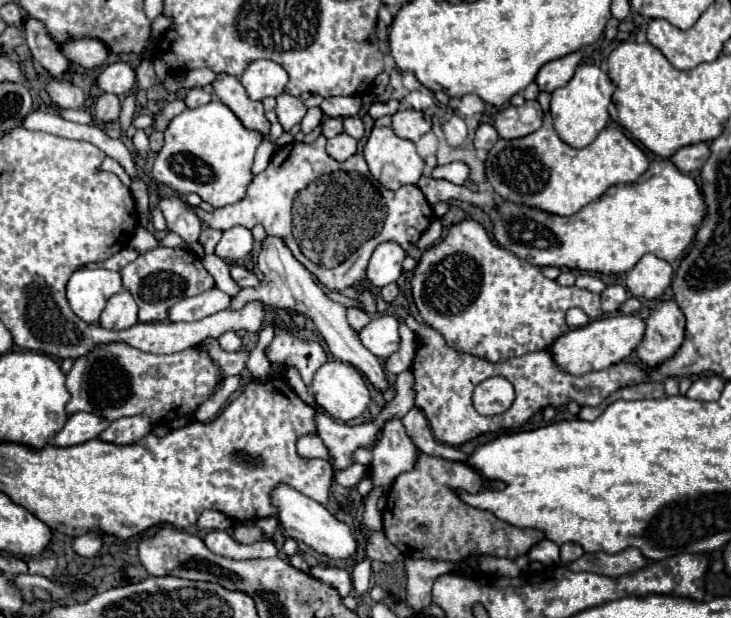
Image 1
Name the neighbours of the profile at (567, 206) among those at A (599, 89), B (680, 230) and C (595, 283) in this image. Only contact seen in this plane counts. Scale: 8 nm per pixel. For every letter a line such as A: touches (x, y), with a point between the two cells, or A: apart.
A: touches (567, 143)
B: touches (583, 206)
C: apart

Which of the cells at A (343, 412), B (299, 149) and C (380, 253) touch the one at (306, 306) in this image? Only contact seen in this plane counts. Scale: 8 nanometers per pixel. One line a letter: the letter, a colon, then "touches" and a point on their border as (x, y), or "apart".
A: touches (353, 367)
B: touches (298, 260)
C: apart

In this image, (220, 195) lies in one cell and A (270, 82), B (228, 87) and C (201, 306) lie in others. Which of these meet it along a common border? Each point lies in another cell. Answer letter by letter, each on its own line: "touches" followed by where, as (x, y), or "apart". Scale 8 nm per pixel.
A: apart
B: touches (239, 118)
C: apart

